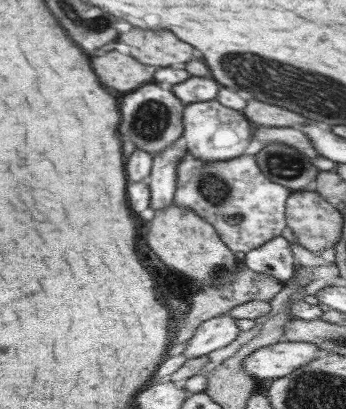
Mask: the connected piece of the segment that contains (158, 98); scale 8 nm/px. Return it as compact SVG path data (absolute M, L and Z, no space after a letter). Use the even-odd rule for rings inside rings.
M156 82L146 84L122 100L120 110L124 114L124 124L120 124L120 130L124 138L133 142L136 148L156 156L166 151L169 146L173 146L185 133L183 123L185 107L171 87L166 88L165 85Z

